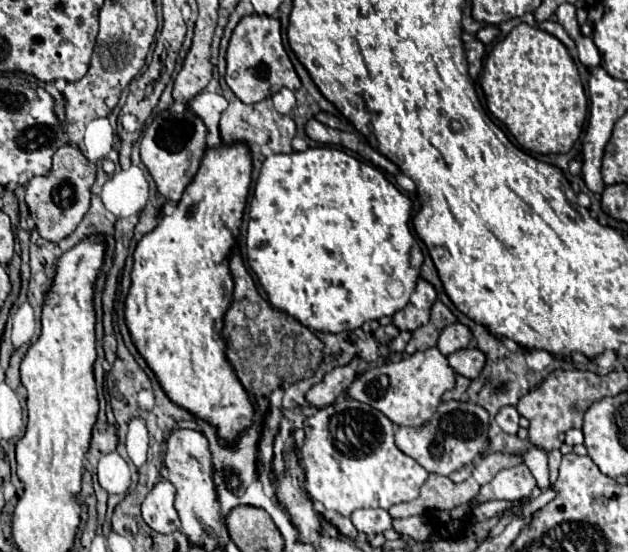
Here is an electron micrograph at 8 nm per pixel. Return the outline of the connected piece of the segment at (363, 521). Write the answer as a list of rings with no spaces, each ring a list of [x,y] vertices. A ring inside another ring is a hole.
[[[355,509],[355,513],[351,515],[353,525],[357,527],[359,533],[385,533],[387,529],[391,529],[391,515],[385,509]]]

